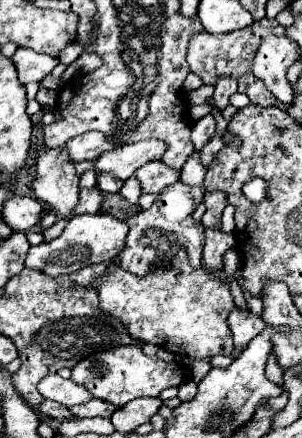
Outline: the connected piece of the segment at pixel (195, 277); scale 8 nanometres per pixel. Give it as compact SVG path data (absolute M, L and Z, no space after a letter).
M179 252L173 260L169 270L151 270L147 276L137 278L123 268L109 266L109 274L101 276L101 280L93 286L99 292L101 308L109 312L111 316L117 316L123 320L129 332L133 332L133 338L157 344L169 352L185 354L195 360L213 358L217 354L229 356L233 352L233 334L227 326L227 316L233 310L233 296L229 292L229 286L223 286L219 280L213 280L203 268L191 270L185 252Z

